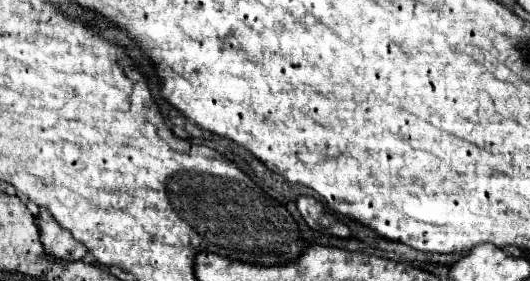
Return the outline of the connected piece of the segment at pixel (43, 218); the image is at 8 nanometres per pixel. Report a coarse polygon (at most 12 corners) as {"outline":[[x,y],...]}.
{"outline":[[39,212],[41,244],[55,260],[85,260],[87,250]]}

